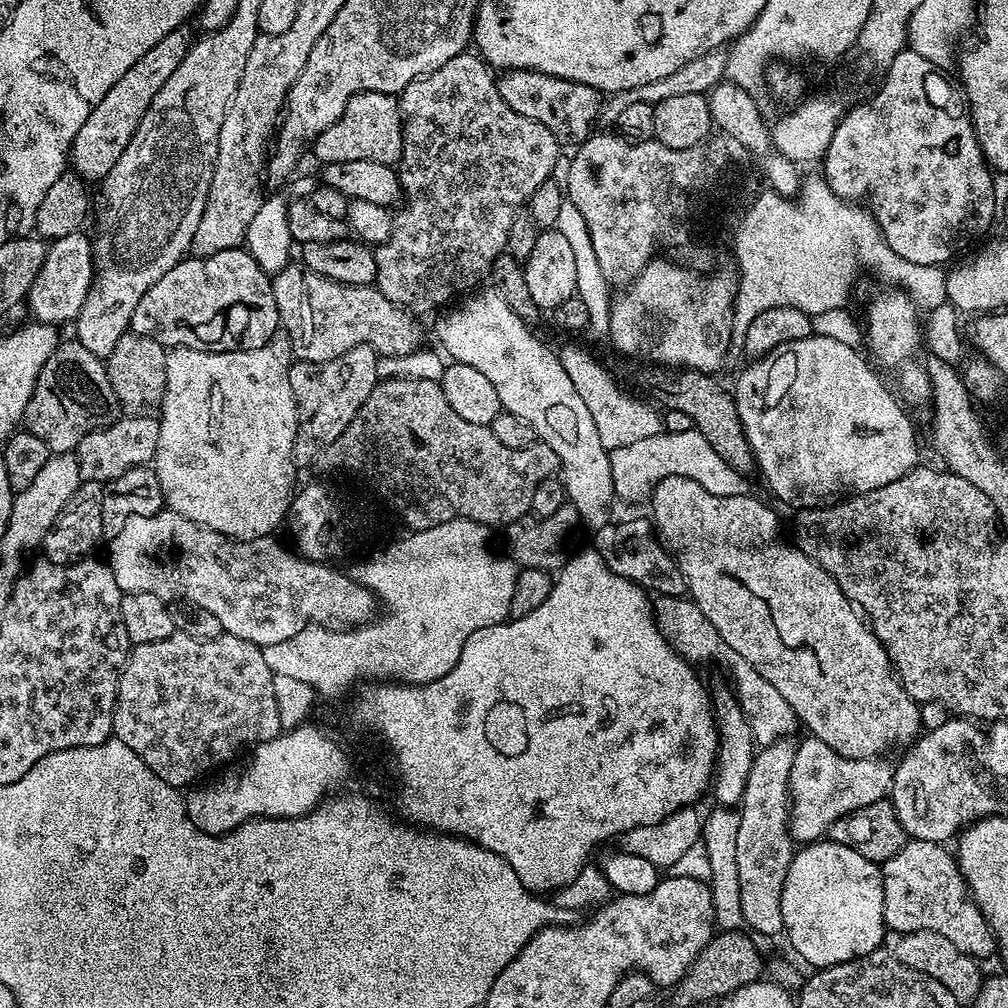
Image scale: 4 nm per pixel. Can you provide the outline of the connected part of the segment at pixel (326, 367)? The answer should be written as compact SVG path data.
M360 344L330 362L311 364L308 360L296 360L288 364L290 390L294 390L296 403L294 456L300 453L300 444L330 446L330 442L342 434L336 424L350 426L350 422L354 422L354 414L358 414L362 402L370 398L370 390L378 383L376 363L376 351L367 344Z

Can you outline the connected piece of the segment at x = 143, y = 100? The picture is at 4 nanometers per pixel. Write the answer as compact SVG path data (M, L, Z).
M188 26L176 28L166 34L166 38L158 42L158 46L150 46L150 50L146 50L146 54L142 54L142 58L138 58L138 62L134 62L134 66L130 66L130 70L126 70L126 74L122 74L122 78L118 78L114 86L110 86L106 98L102 98L102 102L98 102L98 106L90 110L90 118L82 122L82 130L78 130L72 140L70 153L71 167L86 182L100 182L106 174L110 174L114 162L118 162L118 157L122 155L122 150L126 150L126 142L134 138L134 130L138 130L142 114L150 110L154 94L158 94L158 90L166 86L170 74L178 70L182 58L186 58L192 48L194 35L192 36L190 29Z

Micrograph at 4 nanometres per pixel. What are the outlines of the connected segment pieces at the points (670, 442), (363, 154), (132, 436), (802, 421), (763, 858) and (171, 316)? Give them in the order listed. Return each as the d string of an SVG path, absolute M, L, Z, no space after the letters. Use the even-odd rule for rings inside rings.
M661 431L650 432L641 441L632 442L609 451L610 468L614 473L615 495L622 501L647 501L658 482L666 477L686 477L696 481L696 472L700 472L700 464L704 464L690 444L690 431L670 434Z
M390 92L354 94L342 118L338 118L332 126L326 126L326 130L311 141L310 152L320 159L321 165L355 162L357 158L395 165L404 155L404 120L400 116L399 99Z
M124 414L105 428L94 430L82 438L74 453L80 461L80 479L96 480L107 485L109 481L126 474L128 470L136 467L151 465L156 459L158 450L158 430L160 421L152 414Z
M815 334L801 340L788 340L785 344L778 345L772 352L764 356L757 356L740 372L734 387L734 397L741 418L742 428L749 440L750 450L755 460L755 467L759 475L764 475L768 488L784 504L793 504L793 509L817 507L818 502L824 502L827 496L840 498L845 494L869 492L878 490L878 486L886 486L894 482L894 478L902 478L912 468L917 467L916 460L916 432L912 429L912 420L904 413L904 408L892 397L892 392L880 381L880 376L860 357L861 353L850 346L842 346L842 342L834 342L834 338L817 336Z
M788 738L763 745L750 766L750 778L746 778L746 790L738 805L740 821L735 861L742 913L747 927L753 933L761 932L764 936L776 936L784 932L782 886L794 855L794 841L788 830L788 775L790 766L794 764L795 753L796 744Z
M239 247L230 250L218 250L218 254L210 254L209 256L192 254L179 260L170 270L166 270L166 274L162 274L162 278L158 278L158 282L154 282L154 286L150 286L150 290L146 290L146 294L142 294L142 298L138 298L138 306L134 306L134 314L132 315L131 331L142 334L146 338L154 338L154 342L163 344L165 349L168 350L198 348L209 352L245 352L246 350L265 347L269 343L268 339L275 334L276 328L278 332L280 327L280 315L278 314L278 306L274 302L274 290L270 276L259 268L258 262L247 250Z

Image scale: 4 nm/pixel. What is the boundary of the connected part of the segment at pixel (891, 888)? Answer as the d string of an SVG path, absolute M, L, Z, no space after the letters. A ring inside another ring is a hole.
M909 839L894 854L894 858L885 860L882 865L884 874L884 923L889 929L897 932L926 931L934 934L942 934L942 938L950 938L954 946L965 956L983 958L991 952L997 951L996 938L992 934L992 927L986 922L986 918L980 913L980 908L971 899L966 898L966 881L960 873L960 866L956 862L955 855L948 852L943 843L934 841L920 841Z

